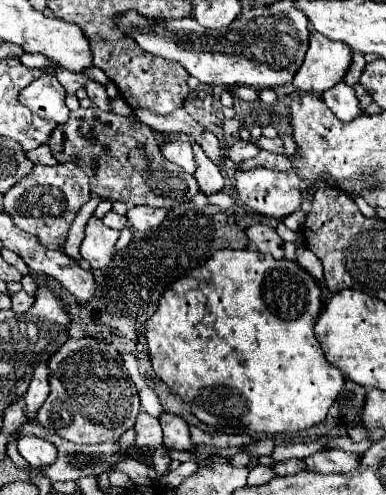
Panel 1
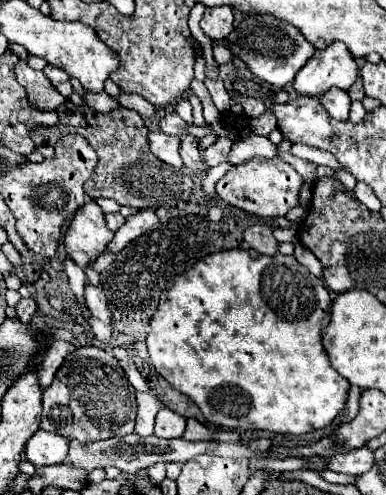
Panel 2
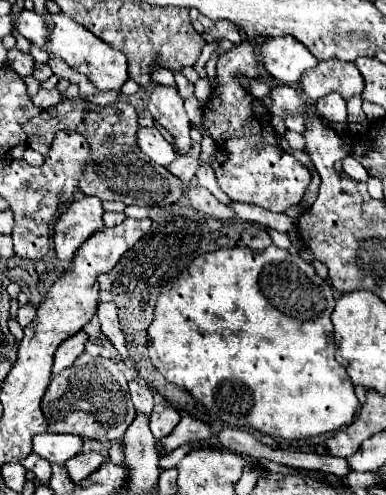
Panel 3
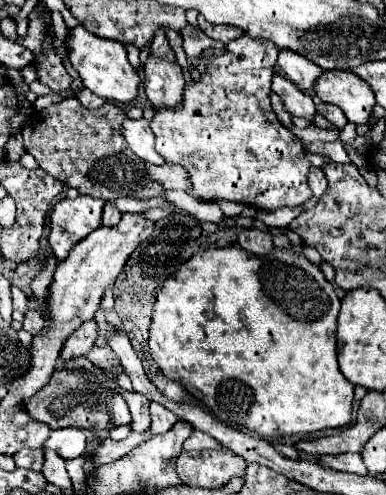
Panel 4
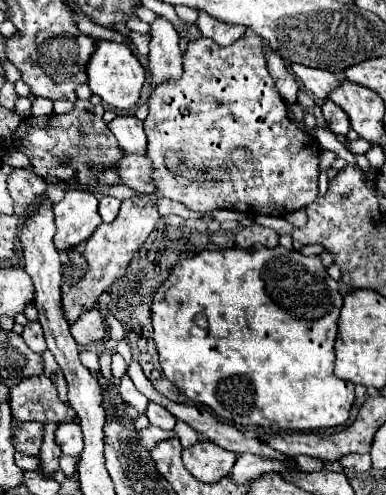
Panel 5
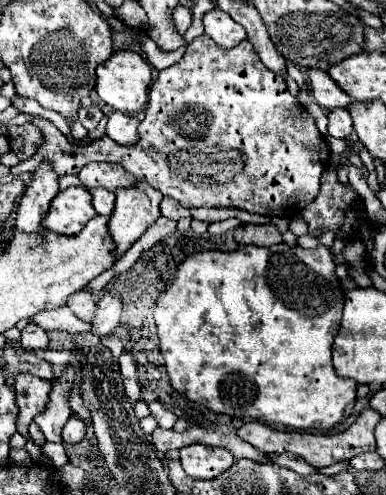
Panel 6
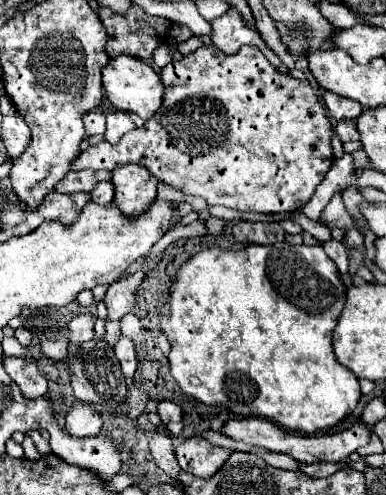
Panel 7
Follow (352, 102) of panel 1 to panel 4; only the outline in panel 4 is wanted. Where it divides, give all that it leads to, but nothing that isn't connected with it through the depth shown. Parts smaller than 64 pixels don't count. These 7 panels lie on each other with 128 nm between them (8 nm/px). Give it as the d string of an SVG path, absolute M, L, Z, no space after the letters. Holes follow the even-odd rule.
M320 104L318 106L318 114L322 114L324 118L328 118L336 128L344 128L344 124L348 122L346 120L346 116L344 116L344 112L340 112L340 108L336 108L336 106L328 106L328 104Z

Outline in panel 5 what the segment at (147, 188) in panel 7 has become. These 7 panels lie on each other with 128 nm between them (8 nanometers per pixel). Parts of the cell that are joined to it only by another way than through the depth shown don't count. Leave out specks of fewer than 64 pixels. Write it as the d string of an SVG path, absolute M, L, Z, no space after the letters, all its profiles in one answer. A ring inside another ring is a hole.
M148 194L144 198L124 200L122 206L120 206L118 218L112 224L100 224L96 228L96 232L88 240L84 240L84 244L80 244L78 250L84 256L88 270L76 284L72 284L72 268L64 266L64 270L62 270L62 274L64 274L62 308L64 308L64 318L68 320L68 324L74 324L84 312L88 312L92 306L96 306L98 296L102 292L108 292L110 286L124 276L134 252L146 242L146 238L156 228L156 222L160 218L160 214L154 206L156 200L158 200L156 194Z

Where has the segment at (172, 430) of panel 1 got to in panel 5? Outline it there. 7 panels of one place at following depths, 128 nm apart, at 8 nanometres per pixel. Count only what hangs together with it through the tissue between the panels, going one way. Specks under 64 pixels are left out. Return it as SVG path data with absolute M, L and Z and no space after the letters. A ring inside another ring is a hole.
M148 402L148 412L146 416L150 418L150 424L152 426L158 426L158 428L164 428L164 430L172 430L174 424L176 424L176 418L172 414L168 414L168 410L160 408L158 404L154 402Z

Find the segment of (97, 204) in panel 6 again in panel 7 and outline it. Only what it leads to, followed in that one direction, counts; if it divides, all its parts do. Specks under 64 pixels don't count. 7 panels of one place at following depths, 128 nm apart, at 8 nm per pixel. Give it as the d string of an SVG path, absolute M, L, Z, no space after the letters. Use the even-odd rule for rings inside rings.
M108 182L108 184L100 184L100 186L96 186L96 188L90 192L90 196L92 196L92 200L98 202L98 204L108 204L108 202L112 202L112 198L114 198L114 188L112 188L110 182Z

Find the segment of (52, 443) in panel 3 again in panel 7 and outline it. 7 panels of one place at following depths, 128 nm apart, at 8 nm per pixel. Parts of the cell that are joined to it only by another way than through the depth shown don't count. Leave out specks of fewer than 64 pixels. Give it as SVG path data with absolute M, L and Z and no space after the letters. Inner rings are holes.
M78 404L66 412L66 432L76 438L96 436L102 428L102 416L94 406Z

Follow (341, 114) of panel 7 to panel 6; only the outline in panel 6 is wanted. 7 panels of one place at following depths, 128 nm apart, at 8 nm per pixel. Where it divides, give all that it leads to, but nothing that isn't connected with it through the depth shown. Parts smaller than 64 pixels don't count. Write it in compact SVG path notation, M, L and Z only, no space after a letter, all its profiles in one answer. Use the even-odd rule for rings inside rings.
M318 68L308 70L308 84L310 84L310 92L314 100L326 110L338 108L338 106L346 108L352 102L352 98L344 94L344 90L340 90L336 82L324 70L318 70Z

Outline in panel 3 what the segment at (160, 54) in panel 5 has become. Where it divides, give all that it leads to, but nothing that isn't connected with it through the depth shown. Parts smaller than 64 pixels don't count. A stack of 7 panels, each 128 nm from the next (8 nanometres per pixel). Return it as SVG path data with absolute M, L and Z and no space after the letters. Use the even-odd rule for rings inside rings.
M158 84L150 94L148 110L154 116L154 120L170 132L178 154L186 154L192 148L192 138L190 138L192 126L186 116L184 100L178 94L178 90Z

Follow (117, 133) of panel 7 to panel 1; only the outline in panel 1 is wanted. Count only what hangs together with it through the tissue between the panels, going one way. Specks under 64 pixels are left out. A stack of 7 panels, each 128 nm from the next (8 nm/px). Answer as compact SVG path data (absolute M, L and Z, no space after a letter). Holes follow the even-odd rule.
M174 140L174 142L164 144L164 146L160 148L160 152L164 154L166 160L170 160L170 162L182 166L182 168L184 168L186 172L190 172L190 174L194 174L196 168L198 168L198 164L196 164L196 160L194 160L194 154L192 154L190 142Z

